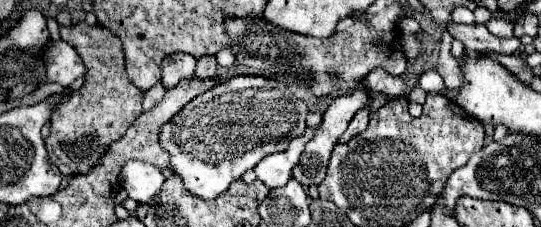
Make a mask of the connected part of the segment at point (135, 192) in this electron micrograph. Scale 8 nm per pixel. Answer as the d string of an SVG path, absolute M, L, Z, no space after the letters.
M129 160L121 168L121 186L127 190L129 198L139 204L147 204L161 190L165 176L153 164L141 160Z

